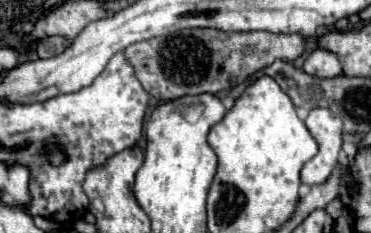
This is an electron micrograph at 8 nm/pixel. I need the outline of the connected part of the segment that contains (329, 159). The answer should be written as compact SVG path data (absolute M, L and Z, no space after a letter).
M314 108L306 118L306 128L318 142L318 154L300 170L302 184L324 184L338 164L342 150L342 120L328 108Z

